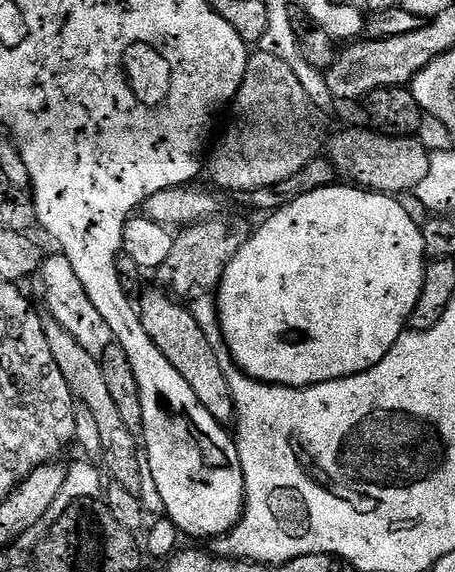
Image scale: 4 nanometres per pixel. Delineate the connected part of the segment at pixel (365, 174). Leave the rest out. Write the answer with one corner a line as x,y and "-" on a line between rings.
362,127
341,131
334,139
332,136
328,140
327,158
337,170
338,176
345,178
346,175
350,184
378,191
381,195
401,197
404,191
416,192
419,181
423,181
423,176
431,166
431,152
417,137
391,137

